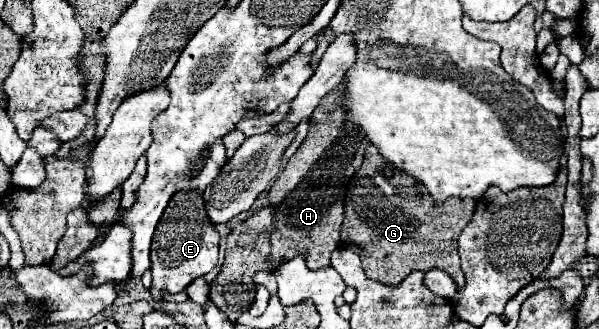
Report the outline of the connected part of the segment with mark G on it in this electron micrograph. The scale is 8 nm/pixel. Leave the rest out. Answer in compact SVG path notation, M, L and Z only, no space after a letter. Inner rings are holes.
M370 145L364 153L362 167L350 179L350 193L344 197L340 245L360 255L362 269L370 279L398 283L400 277L408 275L414 269L420 269L424 273L430 269L444 269L462 289L464 275L460 269L456 241L464 225L472 219L474 205L474 199L464 201L460 197L450 197L444 203L436 205L428 197L426 187L416 183L414 177L410 179L400 171L396 173L396 169L388 171L388 165ZM376 175L386 177L396 193L384 195L384 191L374 181Z

